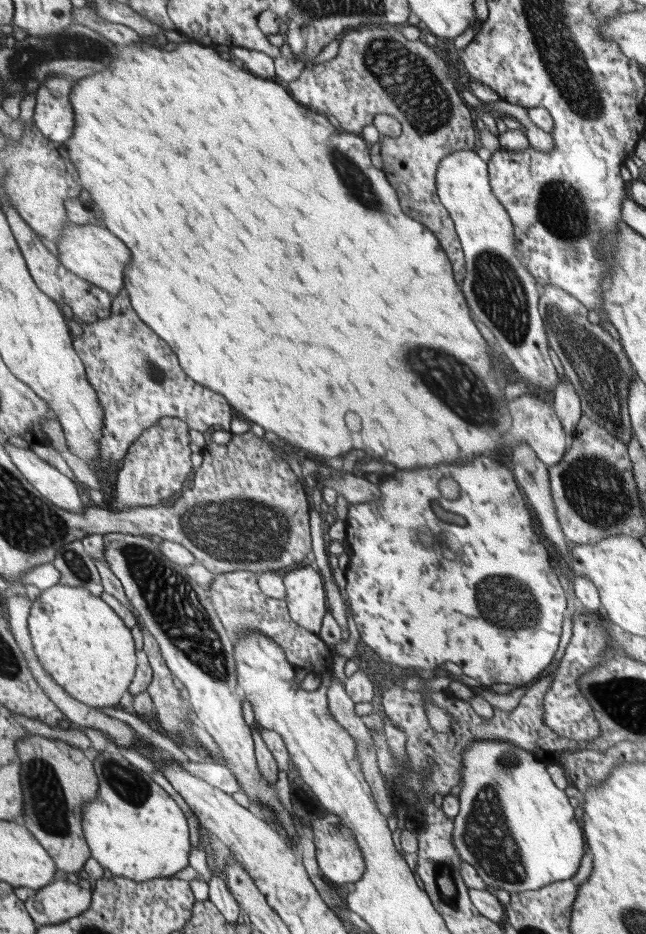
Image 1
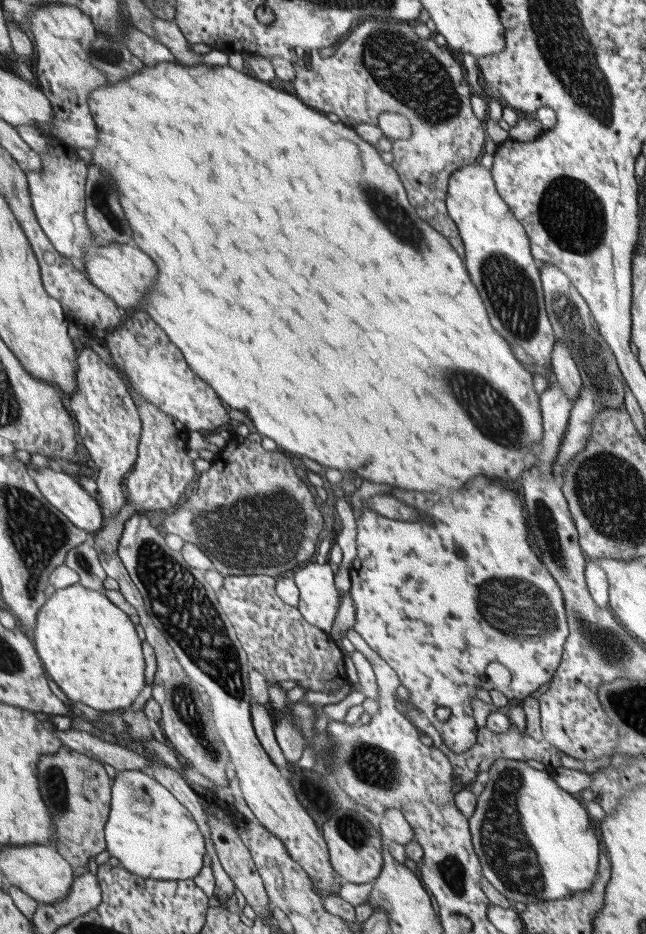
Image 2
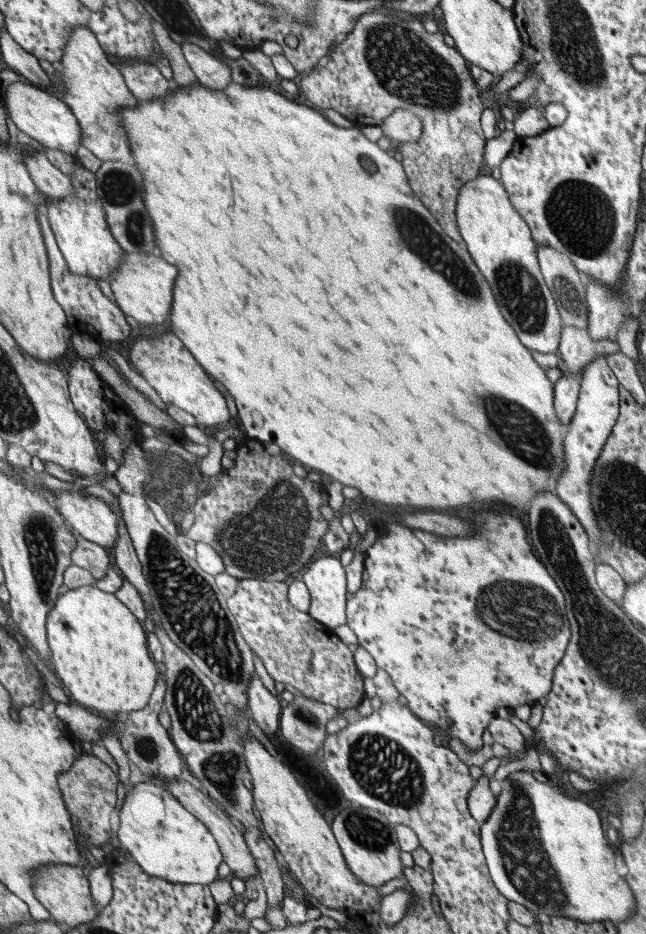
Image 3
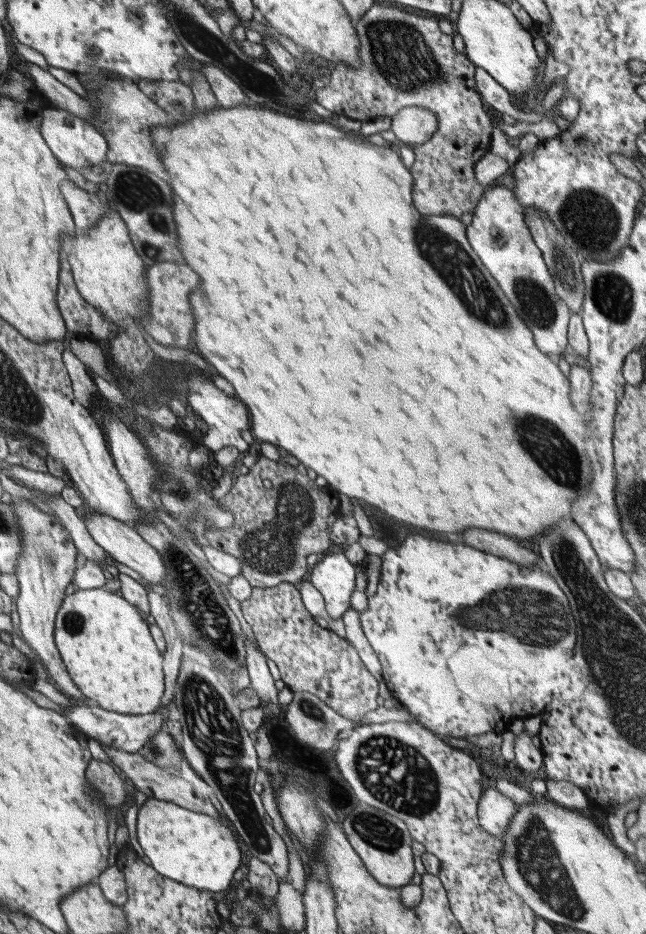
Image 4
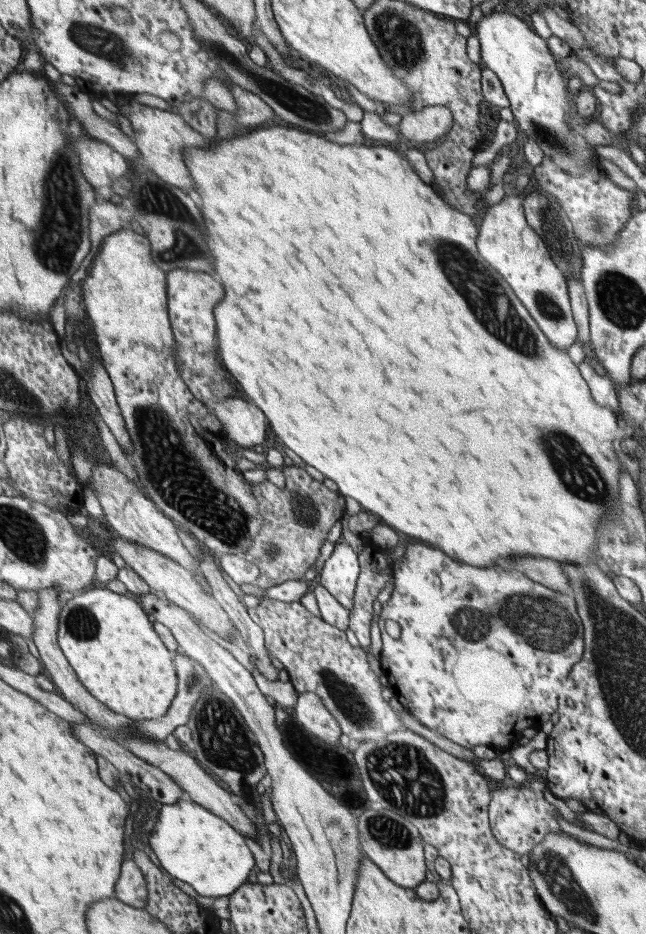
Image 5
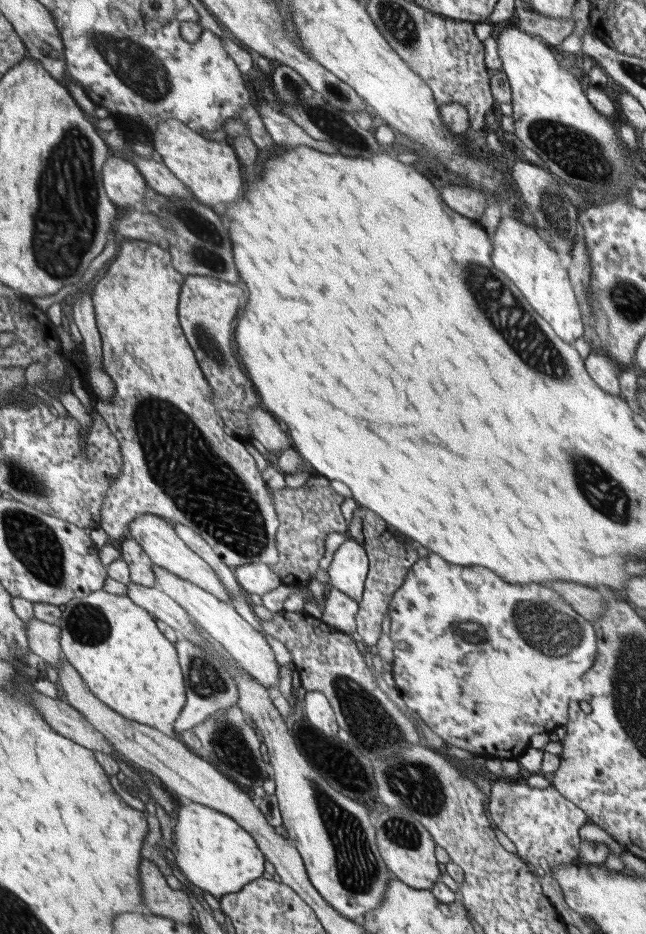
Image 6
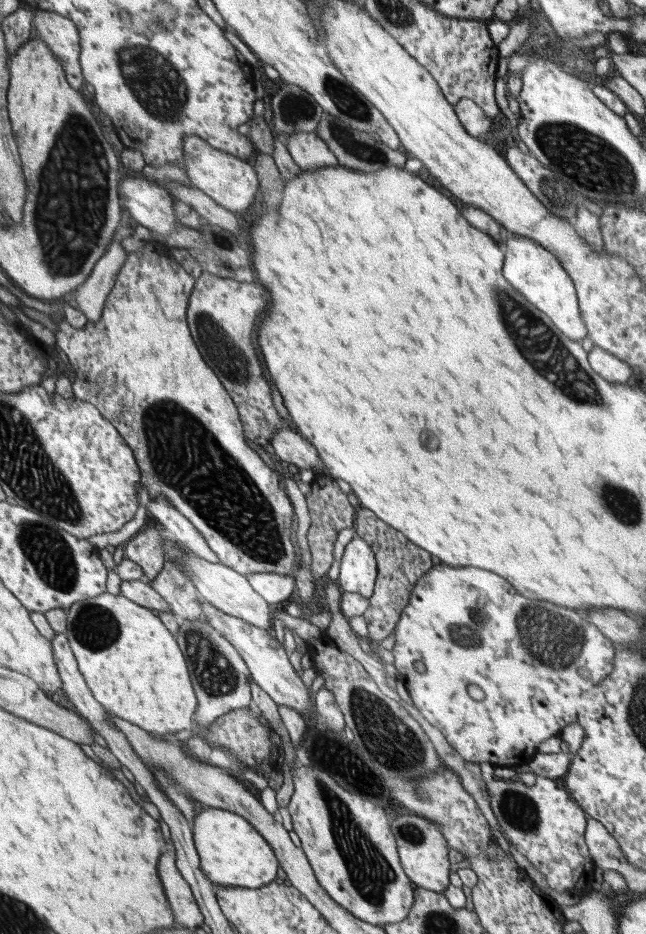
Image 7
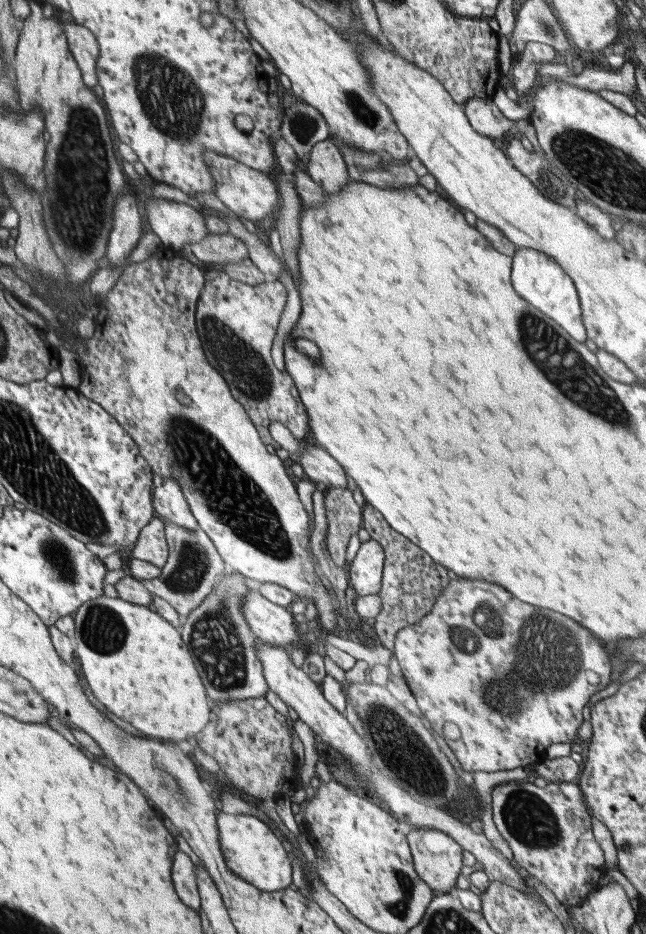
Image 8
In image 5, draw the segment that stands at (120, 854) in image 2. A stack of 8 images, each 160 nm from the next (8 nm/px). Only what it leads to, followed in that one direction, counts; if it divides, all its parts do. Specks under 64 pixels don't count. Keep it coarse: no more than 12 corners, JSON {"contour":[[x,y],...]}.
{"contour":[[188,798],[145,837],[163,870],[206,898],[242,887],[242,834]]}

